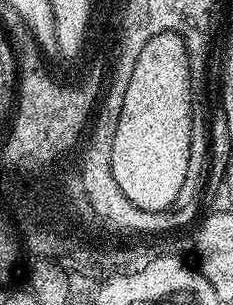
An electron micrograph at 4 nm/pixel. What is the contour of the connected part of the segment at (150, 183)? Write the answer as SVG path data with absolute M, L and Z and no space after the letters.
M171 32L154 35L142 47L129 77L118 131L114 131L114 179L134 207L171 210L178 199L178 187L186 179L190 126L188 51L181 36Z

